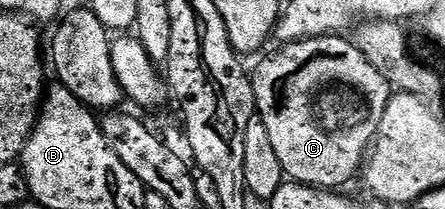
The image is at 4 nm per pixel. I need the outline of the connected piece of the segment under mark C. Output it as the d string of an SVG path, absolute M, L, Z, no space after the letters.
M323 34L320 38L285 42L276 48L280 50L262 59L250 74L257 115L266 124L270 145L285 175L303 186L330 191L344 188L355 174L357 177L361 173L390 97L390 87L382 72L362 56L359 45L351 46L344 38L347 37Z

